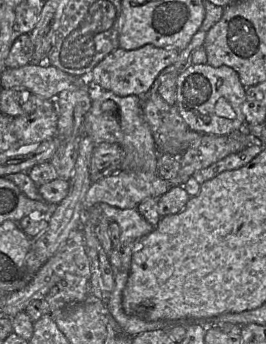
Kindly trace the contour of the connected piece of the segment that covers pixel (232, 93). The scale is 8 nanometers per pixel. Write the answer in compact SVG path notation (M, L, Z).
M190 65L177 78L176 106L189 129L207 135L227 135L246 124L243 104L246 88L238 73L229 66Z

